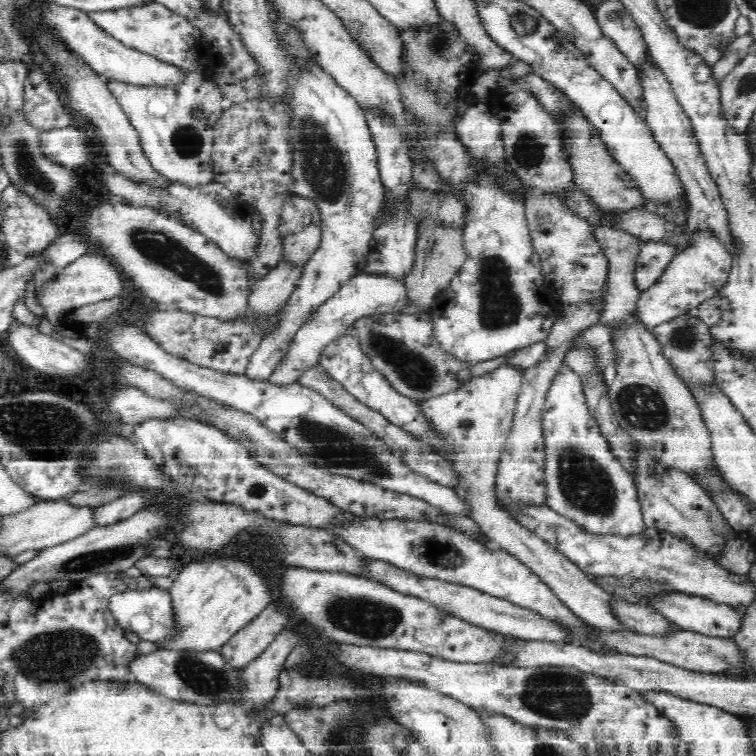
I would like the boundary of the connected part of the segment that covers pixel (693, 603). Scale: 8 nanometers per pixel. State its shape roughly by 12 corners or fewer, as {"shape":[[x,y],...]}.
{"shape":[[686,593],[653,606],[683,630],[732,639],[743,608]]}

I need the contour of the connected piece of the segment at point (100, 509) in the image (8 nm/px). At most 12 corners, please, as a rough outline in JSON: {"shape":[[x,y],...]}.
{"shape":[[124,494],[94,508],[96,527],[116,524],[144,510],[142,494]]}

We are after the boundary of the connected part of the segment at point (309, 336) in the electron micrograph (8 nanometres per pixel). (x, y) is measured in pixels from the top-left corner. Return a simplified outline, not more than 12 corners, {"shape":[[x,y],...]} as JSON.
{"shape":[[355,274],[298,329],[266,382],[298,384],[362,317],[407,305],[402,281]]}

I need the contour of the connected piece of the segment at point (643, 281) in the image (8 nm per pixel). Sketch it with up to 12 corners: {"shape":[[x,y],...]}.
{"shape":[[642,244],[633,272],[638,292],[654,286],[675,255],[670,245]]}

